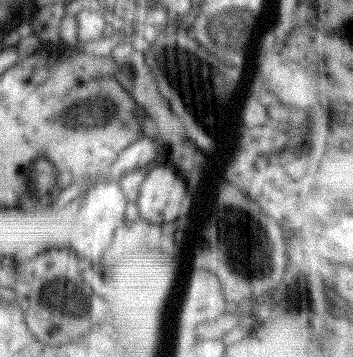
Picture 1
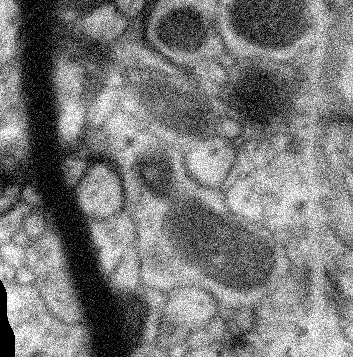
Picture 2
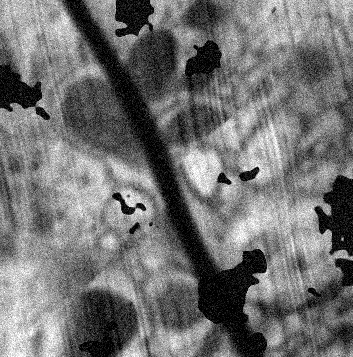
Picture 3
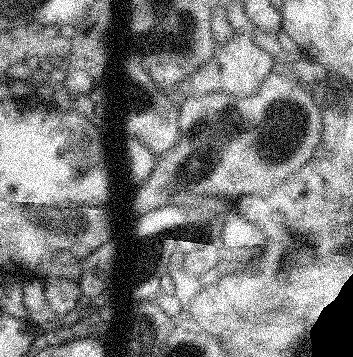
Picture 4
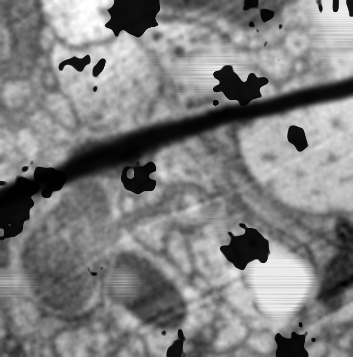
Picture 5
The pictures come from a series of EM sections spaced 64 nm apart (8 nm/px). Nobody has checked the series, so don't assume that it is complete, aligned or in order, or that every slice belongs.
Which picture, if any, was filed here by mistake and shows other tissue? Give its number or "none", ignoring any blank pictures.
5

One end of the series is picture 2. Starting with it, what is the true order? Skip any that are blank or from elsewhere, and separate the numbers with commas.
2, 3, 1, 4

